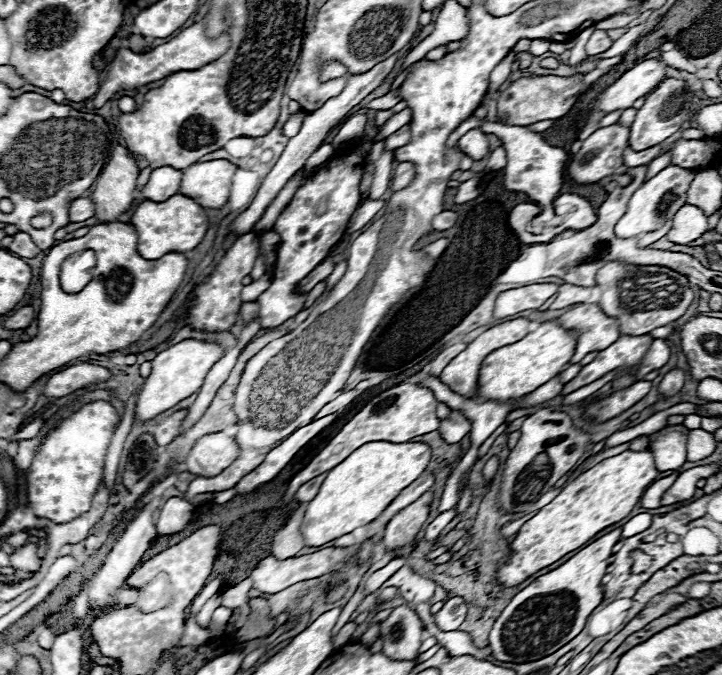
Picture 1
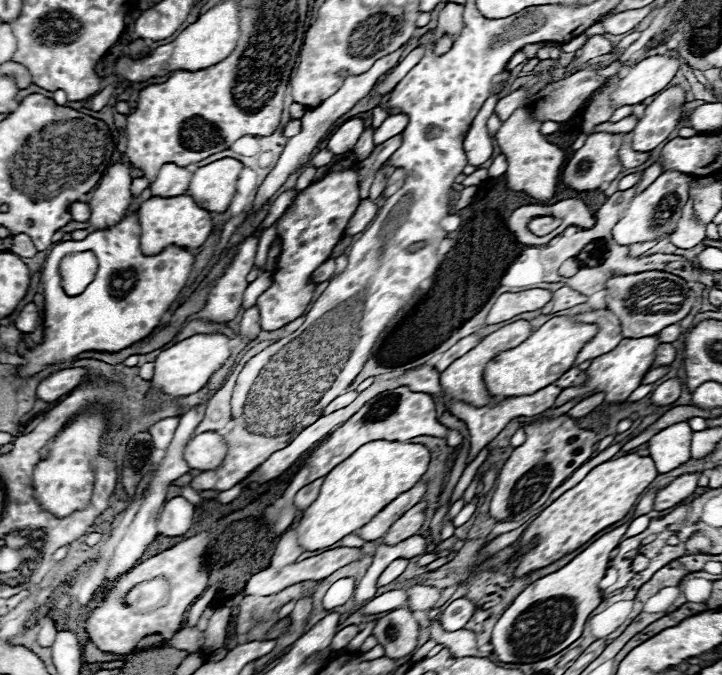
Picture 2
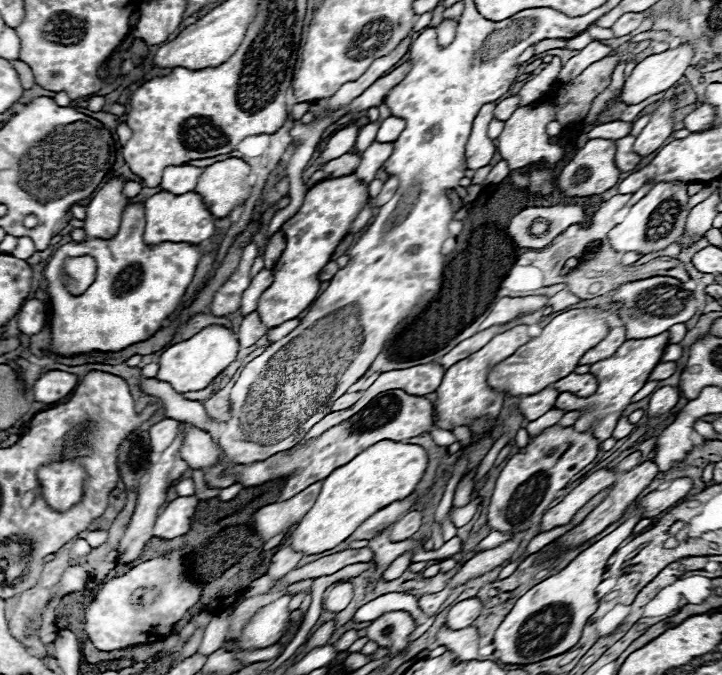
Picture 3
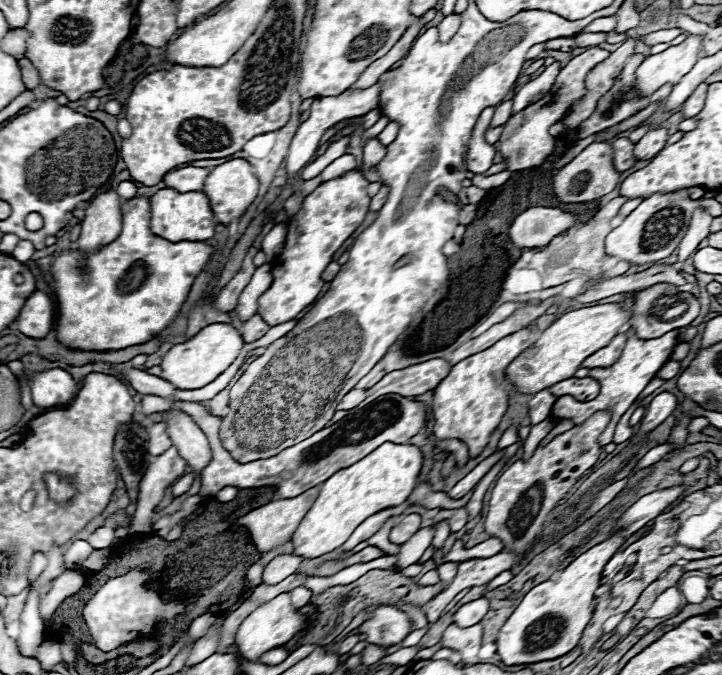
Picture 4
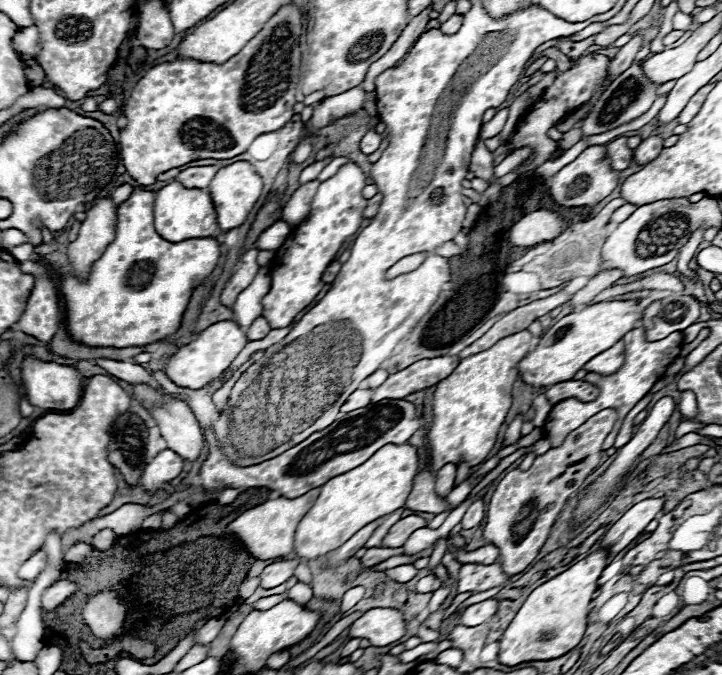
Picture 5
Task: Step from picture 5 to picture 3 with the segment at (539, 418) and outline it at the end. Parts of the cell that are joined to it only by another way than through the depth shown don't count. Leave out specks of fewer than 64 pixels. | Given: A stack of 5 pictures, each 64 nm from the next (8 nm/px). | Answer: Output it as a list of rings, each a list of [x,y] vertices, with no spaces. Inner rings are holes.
[[[544,388],[542,392],[538,394],[532,394],[532,396],[526,396],[522,398],[520,402],[520,412],[532,422],[532,420],[538,420],[540,416],[544,416],[548,410],[552,410],[552,404],[556,402],[556,396],[558,392],[552,390],[552,388]]]

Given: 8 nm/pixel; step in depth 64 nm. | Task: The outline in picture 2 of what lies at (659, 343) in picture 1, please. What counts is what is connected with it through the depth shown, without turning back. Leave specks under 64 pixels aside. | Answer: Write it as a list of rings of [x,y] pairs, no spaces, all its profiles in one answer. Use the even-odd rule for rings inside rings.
[[[660,344],[656,350],[656,360],[652,366],[666,366],[672,364],[676,358],[676,348],[672,344]]]

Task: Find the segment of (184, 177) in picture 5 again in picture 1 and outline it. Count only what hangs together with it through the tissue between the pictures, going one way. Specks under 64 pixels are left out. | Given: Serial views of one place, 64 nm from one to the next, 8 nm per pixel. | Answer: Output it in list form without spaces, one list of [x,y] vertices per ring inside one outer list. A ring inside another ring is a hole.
[[[172,166],[156,168],[150,174],[148,184],[142,188],[142,194],[148,200],[166,200],[166,198],[170,198],[170,196],[180,192],[182,176],[184,176],[184,170],[176,170]]]

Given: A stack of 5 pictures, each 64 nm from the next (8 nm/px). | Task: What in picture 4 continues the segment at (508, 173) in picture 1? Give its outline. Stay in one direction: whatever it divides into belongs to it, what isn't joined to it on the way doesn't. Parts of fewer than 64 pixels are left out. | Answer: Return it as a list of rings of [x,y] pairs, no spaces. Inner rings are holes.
[[[590,48],[584,54],[572,58],[570,64],[560,70],[554,86],[550,88],[550,92],[542,100],[530,104],[528,108],[524,108],[522,112],[514,114],[506,122],[504,132],[500,136],[500,152],[502,152],[504,160],[508,162],[508,170],[518,172],[518,170],[528,170],[528,168],[534,168],[534,166],[542,166],[548,158],[554,156],[556,140],[548,134],[550,126],[560,122],[564,112],[586,94],[586,76],[588,76],[588,72],[594,66],[598,66],[600,62],[604,62],[608,56],[610,56],[610,52],[606,52],[606,50]]]

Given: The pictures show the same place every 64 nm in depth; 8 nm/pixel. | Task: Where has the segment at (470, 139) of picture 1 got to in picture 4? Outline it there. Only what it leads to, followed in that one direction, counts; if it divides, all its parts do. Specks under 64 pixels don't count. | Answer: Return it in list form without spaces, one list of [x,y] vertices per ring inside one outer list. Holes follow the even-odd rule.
[[[494,106],[486,108],[478,122],[476,122],[476,128],[474,128],[474,134],[472,134],[472,140],[470,140],[470,150],[468,150],[468,170],[474,172],[474,174],[484,174],[490,166],[492,166],[492,160],[494,160],[494,146],[490,146],[486,140],[484,140],[484,132],[492,120],[492,114],[494,114]]]

